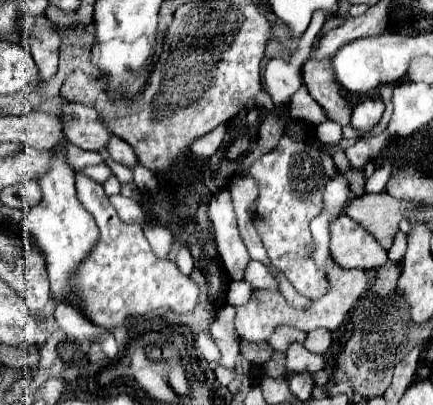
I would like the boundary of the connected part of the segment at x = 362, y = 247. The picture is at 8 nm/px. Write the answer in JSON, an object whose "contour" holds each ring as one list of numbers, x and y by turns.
{"contour":[[343,215,331,225,331,253,339,265,349,269,377,269,389,259,387,249,361,223]]}

